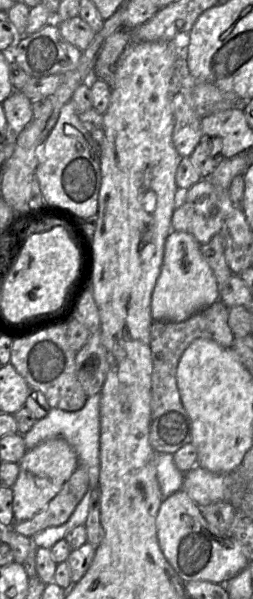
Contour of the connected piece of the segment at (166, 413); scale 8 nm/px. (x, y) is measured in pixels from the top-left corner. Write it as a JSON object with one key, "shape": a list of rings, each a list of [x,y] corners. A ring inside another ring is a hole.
{"shape":[[[218,300],[185,321],[156,320],[152,322],[150,329],[152,375],[149,441],[156,453],[174,454],[181,447],[191,442],[192,423],[181,402],[177,387],[177,365],[185,349],[195,339],[209,339],[224,348],[232,346],[235,337],[228,325],[228,310],[229,308],[221,300]]]}

